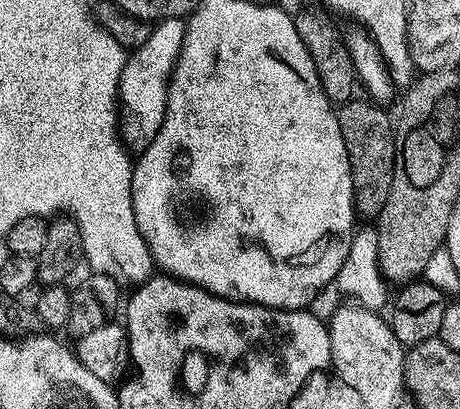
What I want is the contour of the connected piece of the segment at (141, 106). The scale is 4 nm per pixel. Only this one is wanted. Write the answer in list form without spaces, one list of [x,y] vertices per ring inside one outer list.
[[[166,18],[151,29],[148,40],[131,51],[126,59],[124,72],[121,73],[119,99],[121,107],[125,111],[127,109],[133,118],[125,117],[120,129],[123,142],[133,153],[140,154],[146,150],[162,126],[170,78],[182,54],[185,36],[186,24],[183,19]]]

